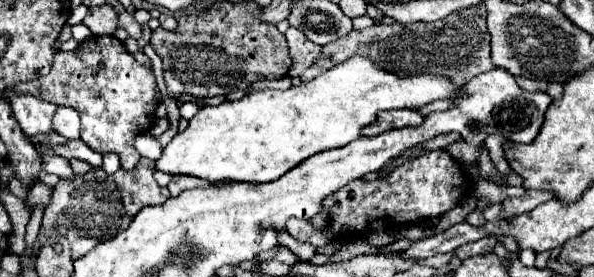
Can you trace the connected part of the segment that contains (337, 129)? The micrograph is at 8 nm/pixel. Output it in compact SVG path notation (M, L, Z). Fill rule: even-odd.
M355 55L349 61L331 67L319 77L291 87L287 91L251 91L239 101L225 101L215 107L203 107L189 121L189 127L183 133L177 133L175 139L163 147L163 155L157 159L155 169L169 175L191 175L205 181L247 181L247 183L267 183L275 181L293 167L297 167L307 157L321 153L325 149L345 147L355 141L365 125L371 125L379 111L387 109L417 109L435 99L453 99L461 91L447 77L435 75L415 75L415 77L397 77L379 69L371 59Z

